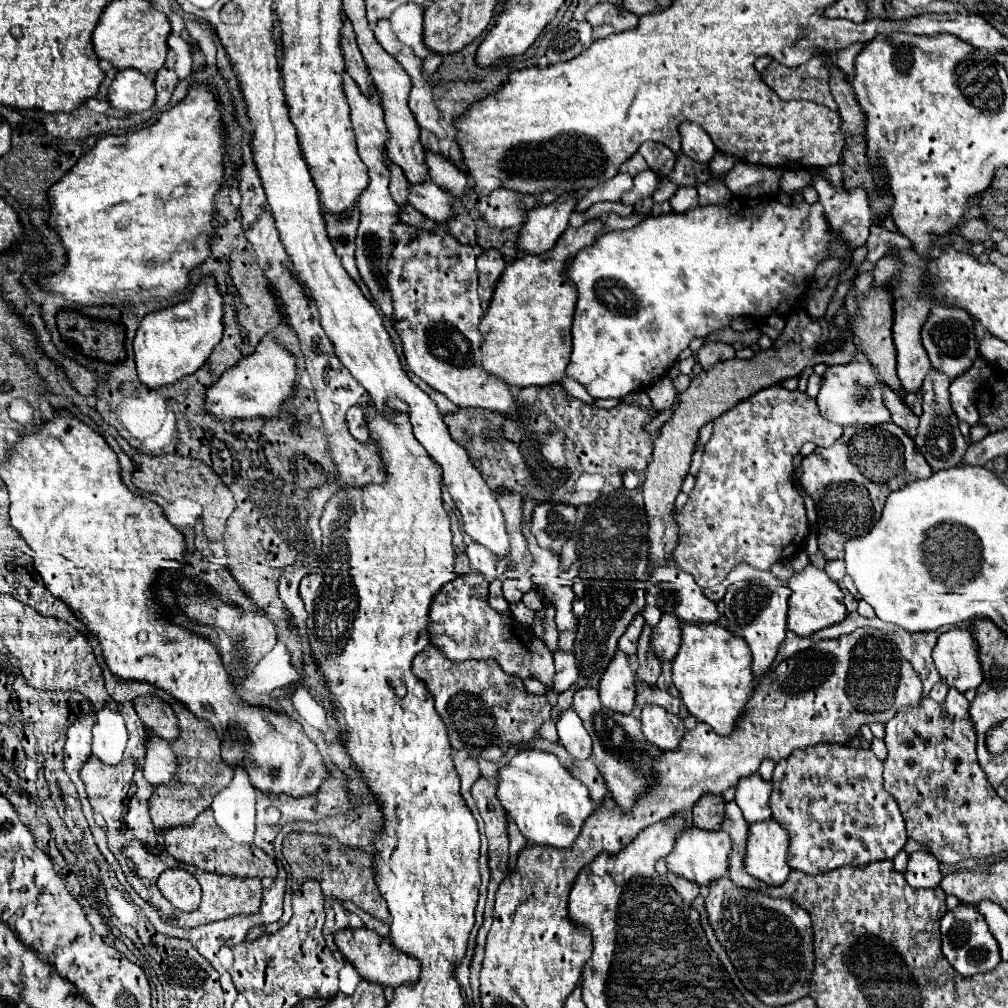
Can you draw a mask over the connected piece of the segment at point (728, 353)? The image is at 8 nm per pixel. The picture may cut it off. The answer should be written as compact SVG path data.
M709 342L705 346L699 348L697 352L697 360L699 364L707 370L713 364L725 360L725 358L735 358L735 348L731 344L723 344L723 342Z

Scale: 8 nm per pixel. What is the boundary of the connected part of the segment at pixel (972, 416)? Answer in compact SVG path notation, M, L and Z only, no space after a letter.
M977 358L975 364L959 378L951 382L951 404L959 420L975 426L979 422L977 414L977 390L991 376L991 366L983 358Z

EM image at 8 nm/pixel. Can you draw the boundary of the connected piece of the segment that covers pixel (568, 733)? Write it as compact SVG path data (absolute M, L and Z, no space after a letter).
M573 708L565 710L557 720L557 734L565 750L577 760L585 760L591 756L591 736L583 728L583 722Z

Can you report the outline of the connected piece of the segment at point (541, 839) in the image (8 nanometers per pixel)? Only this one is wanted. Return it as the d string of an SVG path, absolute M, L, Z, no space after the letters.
M537 748L519 750L507 766L499 768L497 798L503 806L503 810L511 816L511 820L517 824L517 828L529 842L541 844L541 846L555 846L555 848L569 848L575 842L575 838L579 836L583 822L595 810L587 788L579 780L575 780L571 776L571 772L567 772L567 768L561 766L561 762L557 760L555 754L549 754L549 752L543 752Z

